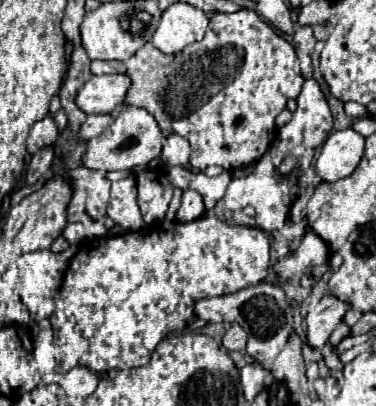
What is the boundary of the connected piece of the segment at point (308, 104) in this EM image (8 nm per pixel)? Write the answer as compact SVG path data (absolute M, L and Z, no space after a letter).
M307 79L303 83L303 91L297 97L297 109L291 115L291 121L287 125L283 125L279 129L279 142L283 143L283 151L285 151L285 161L281 163L279 171L281 173L289 173L295 163L299 163L299 157L303 155L305 149L317 149L329 135L329 131L333 129L333 116L327 99L319 87L319 83L315 79Z

